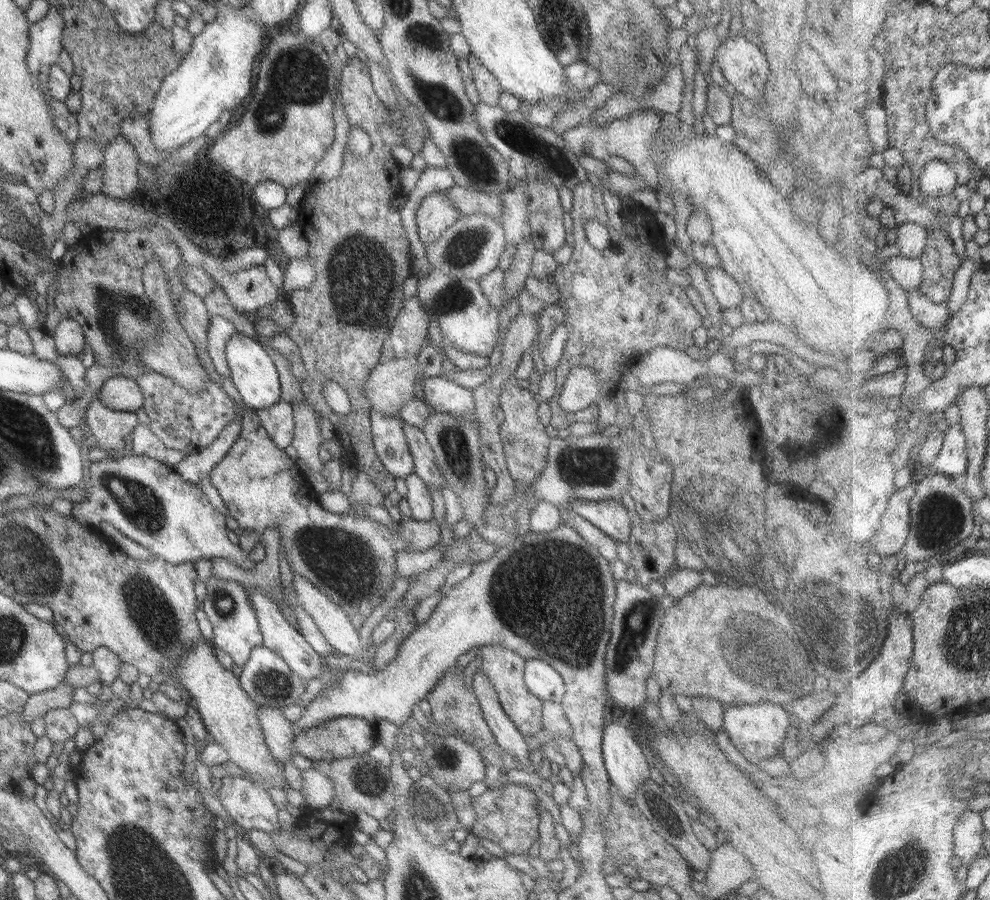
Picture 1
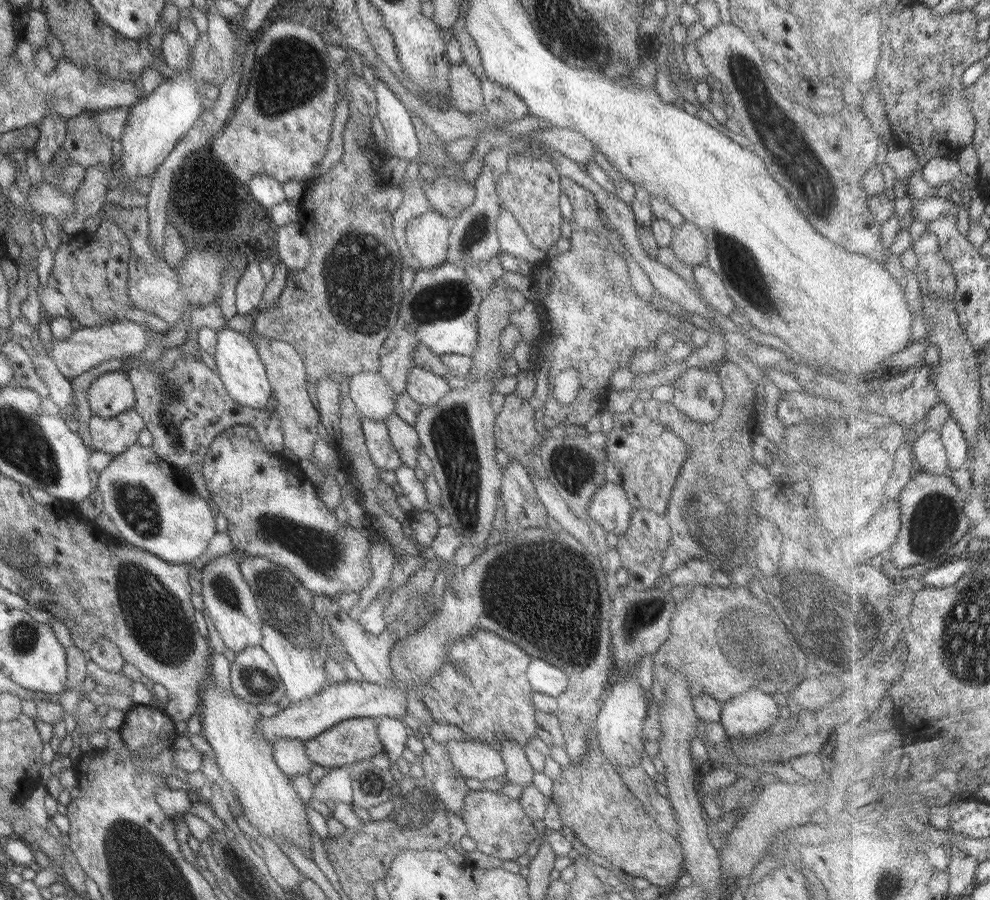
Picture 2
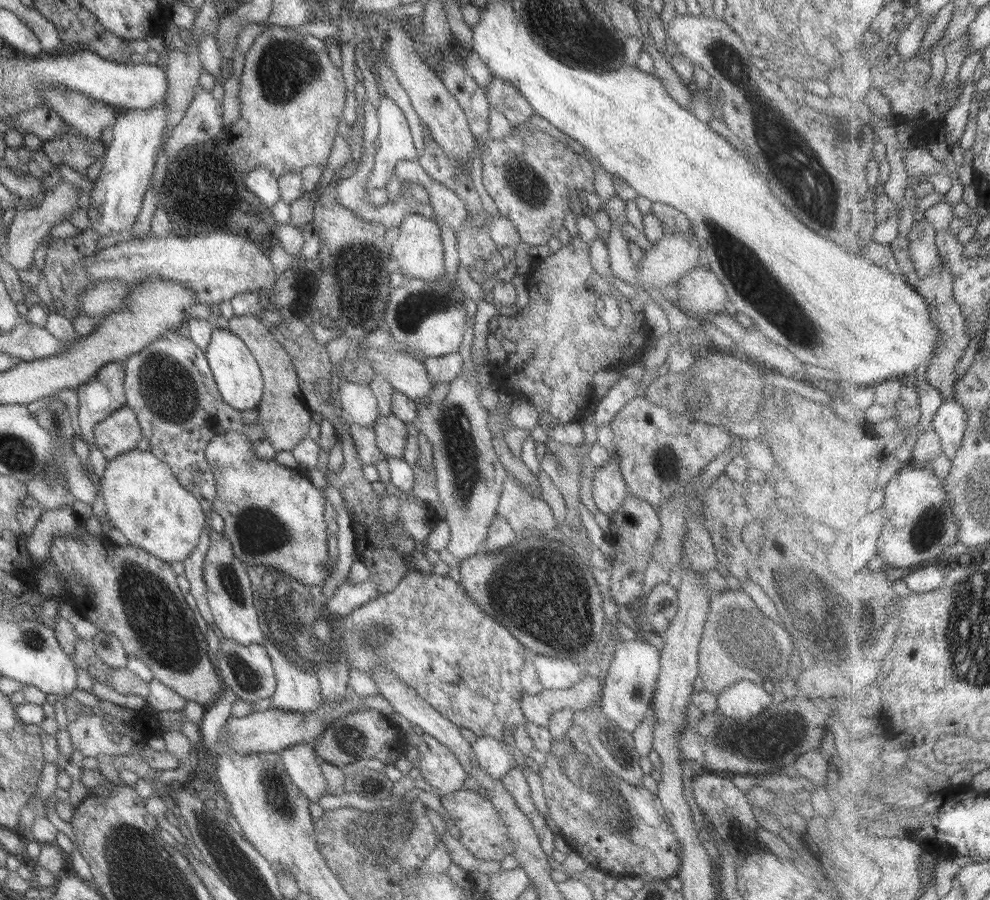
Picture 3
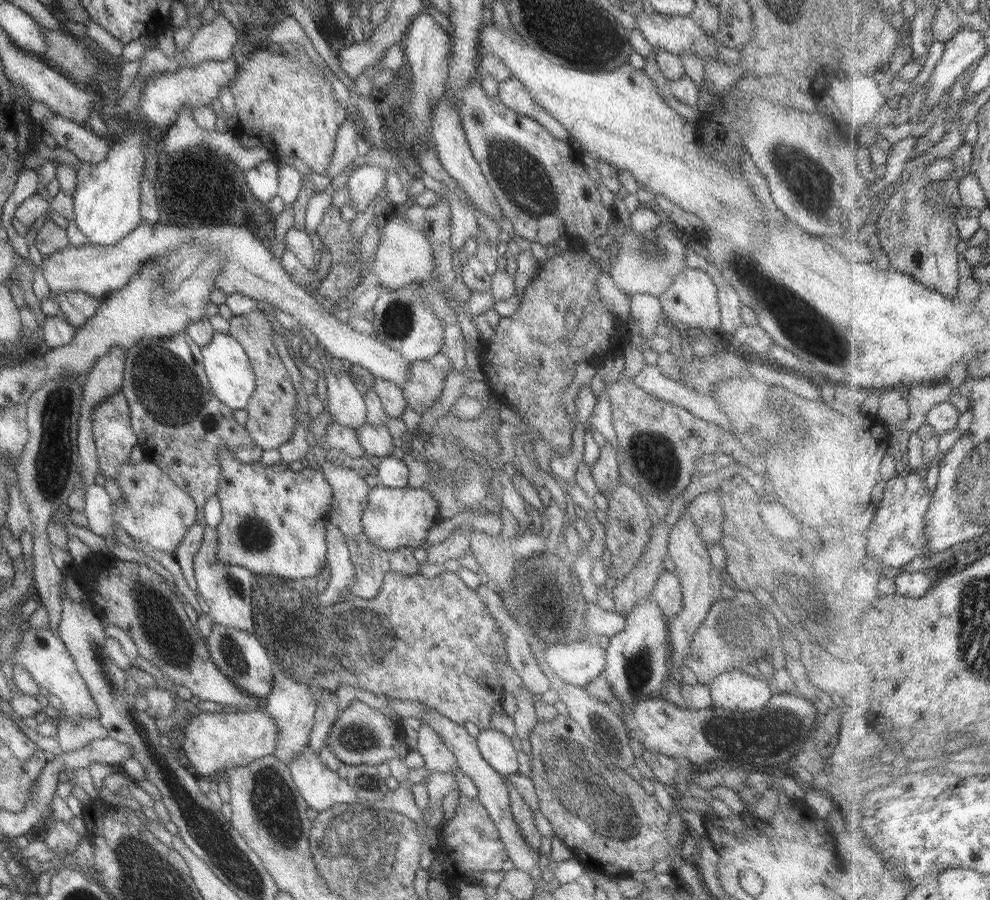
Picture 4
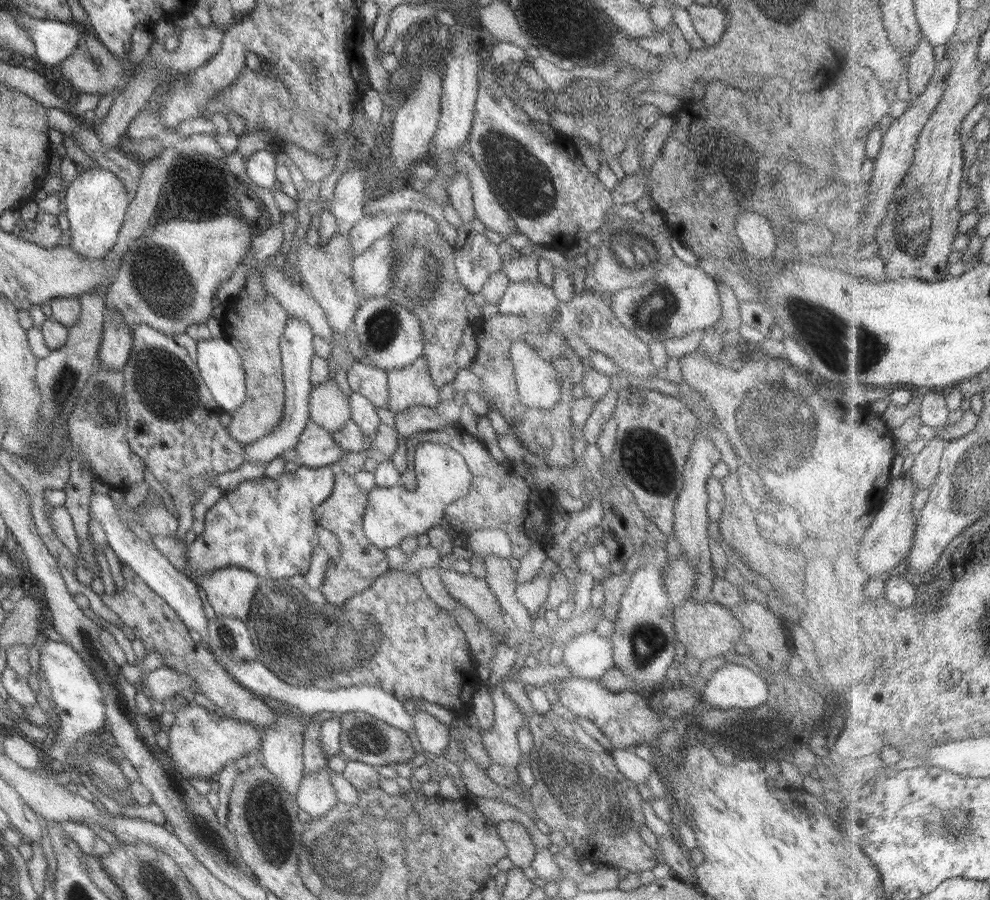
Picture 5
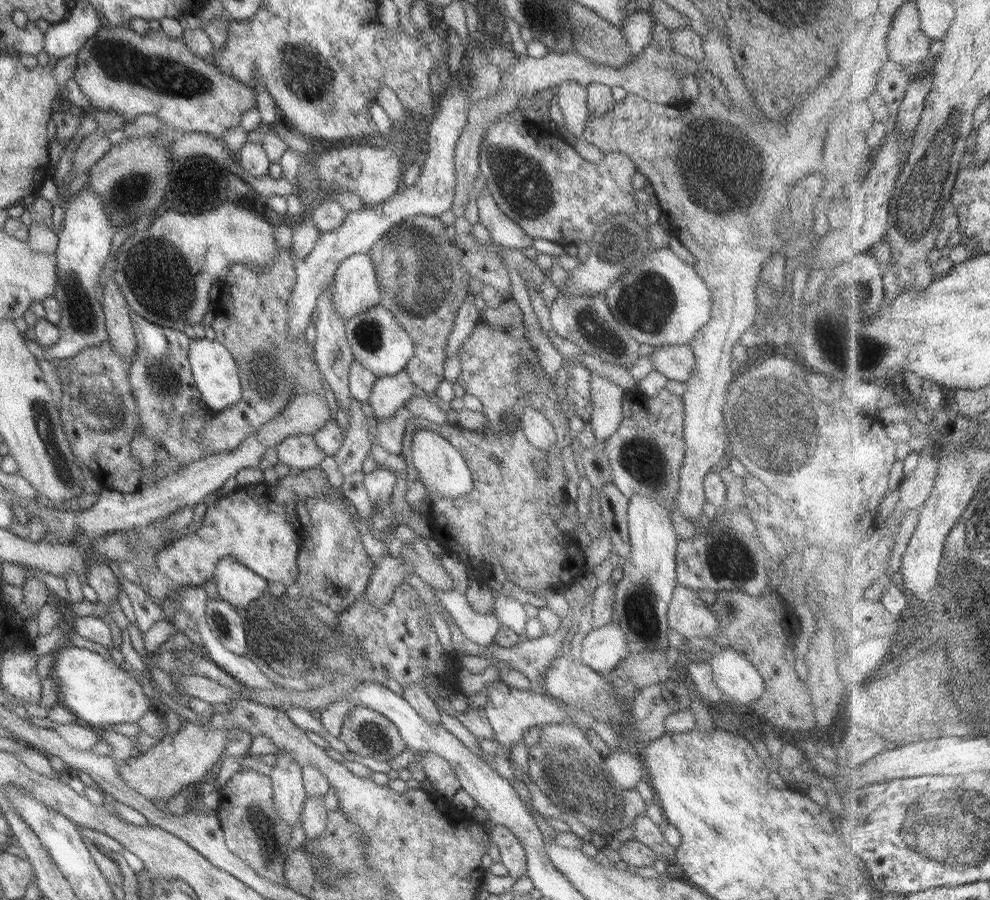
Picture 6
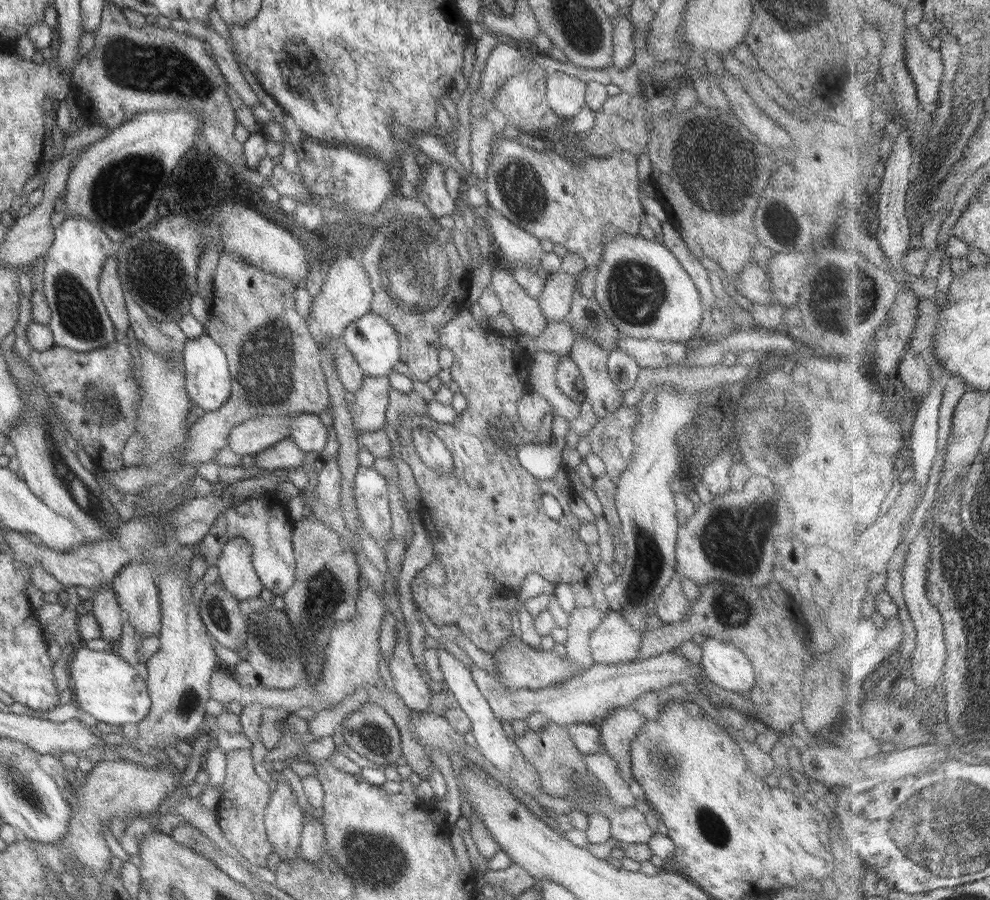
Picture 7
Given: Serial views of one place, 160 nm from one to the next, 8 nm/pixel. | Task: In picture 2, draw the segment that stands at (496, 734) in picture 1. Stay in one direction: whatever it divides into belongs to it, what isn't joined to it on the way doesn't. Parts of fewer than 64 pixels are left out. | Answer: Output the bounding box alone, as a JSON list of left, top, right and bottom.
[496,740,534,788]

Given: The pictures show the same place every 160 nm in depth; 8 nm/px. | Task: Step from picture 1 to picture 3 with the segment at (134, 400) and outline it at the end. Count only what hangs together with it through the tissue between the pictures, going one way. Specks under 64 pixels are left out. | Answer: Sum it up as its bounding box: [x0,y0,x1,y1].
[74,362,124,443]

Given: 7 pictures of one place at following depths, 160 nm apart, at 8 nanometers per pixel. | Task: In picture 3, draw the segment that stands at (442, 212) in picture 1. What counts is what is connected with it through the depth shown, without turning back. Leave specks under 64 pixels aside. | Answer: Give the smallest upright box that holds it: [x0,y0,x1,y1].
[389,211,445,282]

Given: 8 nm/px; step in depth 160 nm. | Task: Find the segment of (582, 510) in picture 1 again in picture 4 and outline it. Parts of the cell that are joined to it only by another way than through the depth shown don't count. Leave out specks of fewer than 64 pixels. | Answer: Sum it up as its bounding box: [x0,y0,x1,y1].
[589,443,619,496]

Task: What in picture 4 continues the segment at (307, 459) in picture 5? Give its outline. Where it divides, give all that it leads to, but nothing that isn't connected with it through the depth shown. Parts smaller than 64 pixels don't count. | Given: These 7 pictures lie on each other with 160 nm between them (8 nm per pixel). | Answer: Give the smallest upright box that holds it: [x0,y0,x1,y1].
[313,423,366,458]

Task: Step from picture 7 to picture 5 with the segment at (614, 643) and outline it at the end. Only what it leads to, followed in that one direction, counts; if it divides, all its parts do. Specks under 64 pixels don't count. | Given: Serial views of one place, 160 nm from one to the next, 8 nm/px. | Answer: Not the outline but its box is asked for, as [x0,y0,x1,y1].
[559,630,614,680]

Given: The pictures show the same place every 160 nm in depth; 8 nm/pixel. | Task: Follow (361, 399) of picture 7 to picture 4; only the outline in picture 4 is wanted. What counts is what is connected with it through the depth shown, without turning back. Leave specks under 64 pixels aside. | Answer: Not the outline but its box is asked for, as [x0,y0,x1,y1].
[399,354,450,416]

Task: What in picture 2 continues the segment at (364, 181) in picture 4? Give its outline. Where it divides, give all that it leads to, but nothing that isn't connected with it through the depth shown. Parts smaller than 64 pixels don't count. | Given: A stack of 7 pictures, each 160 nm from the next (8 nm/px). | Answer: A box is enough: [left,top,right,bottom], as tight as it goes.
[372,78,420,162]

